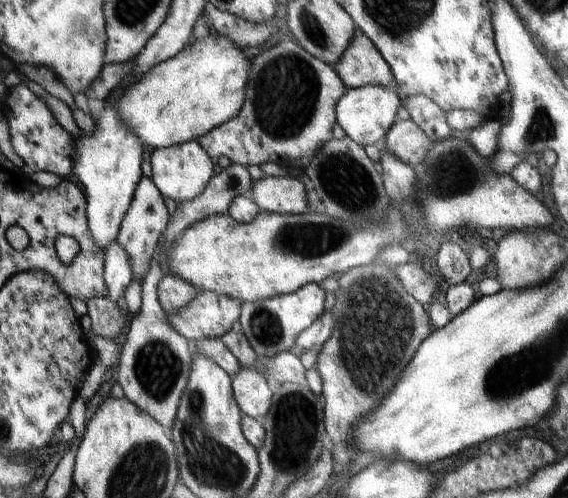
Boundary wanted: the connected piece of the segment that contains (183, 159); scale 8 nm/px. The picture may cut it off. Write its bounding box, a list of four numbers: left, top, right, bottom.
[150,140,216,205]

